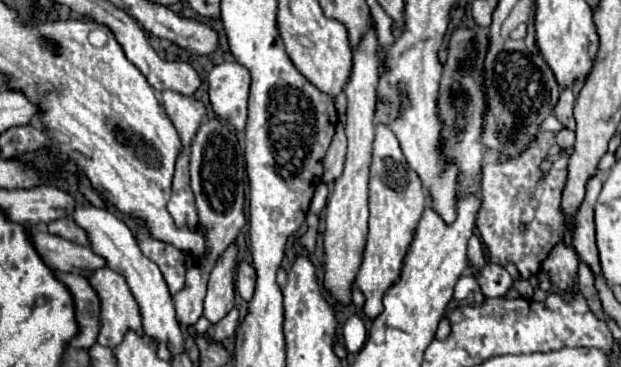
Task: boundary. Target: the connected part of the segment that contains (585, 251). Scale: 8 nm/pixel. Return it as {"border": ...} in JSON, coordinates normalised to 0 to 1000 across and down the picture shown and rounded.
{"border":[[[963,477],[950,482],[944,499],[944,537],[937,559],[931,564],[924,586],[924,624],[921,624],[921,673],[931,689],[931,700],[940,717],[950,717],[950,733],[963,749],[966,738],[966,706],[960,678],[960,646],[957,646],[957,553],[963,542],[963,526],[969,515],[969,493]]]}

